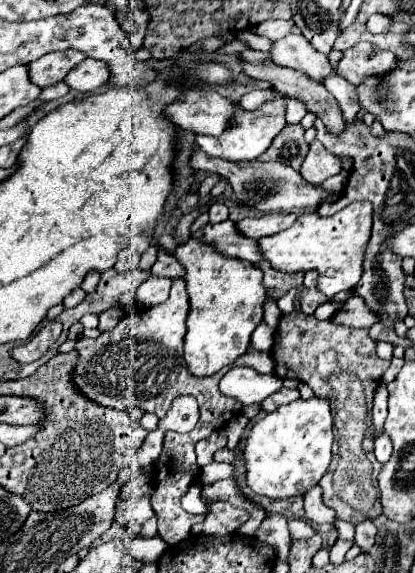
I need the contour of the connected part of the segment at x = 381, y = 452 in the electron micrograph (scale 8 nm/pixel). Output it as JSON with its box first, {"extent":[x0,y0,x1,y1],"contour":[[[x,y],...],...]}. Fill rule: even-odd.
{"extent":[375,434,391,464],"contour":[[[383,434],[381,438],[375,440],[375,456],[377,456],[377,460],[381,464],[385,464],[389,460],[389,456],[391,456],[391,440],[389,440],[387,434]]]}

